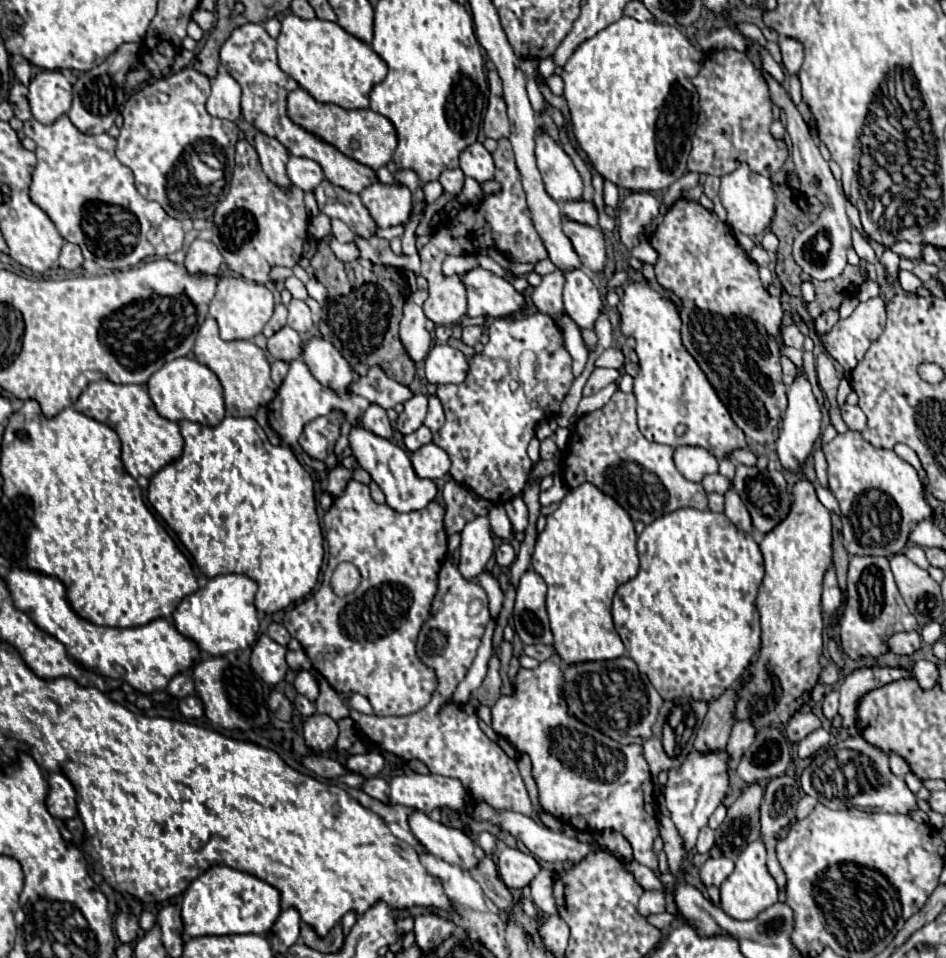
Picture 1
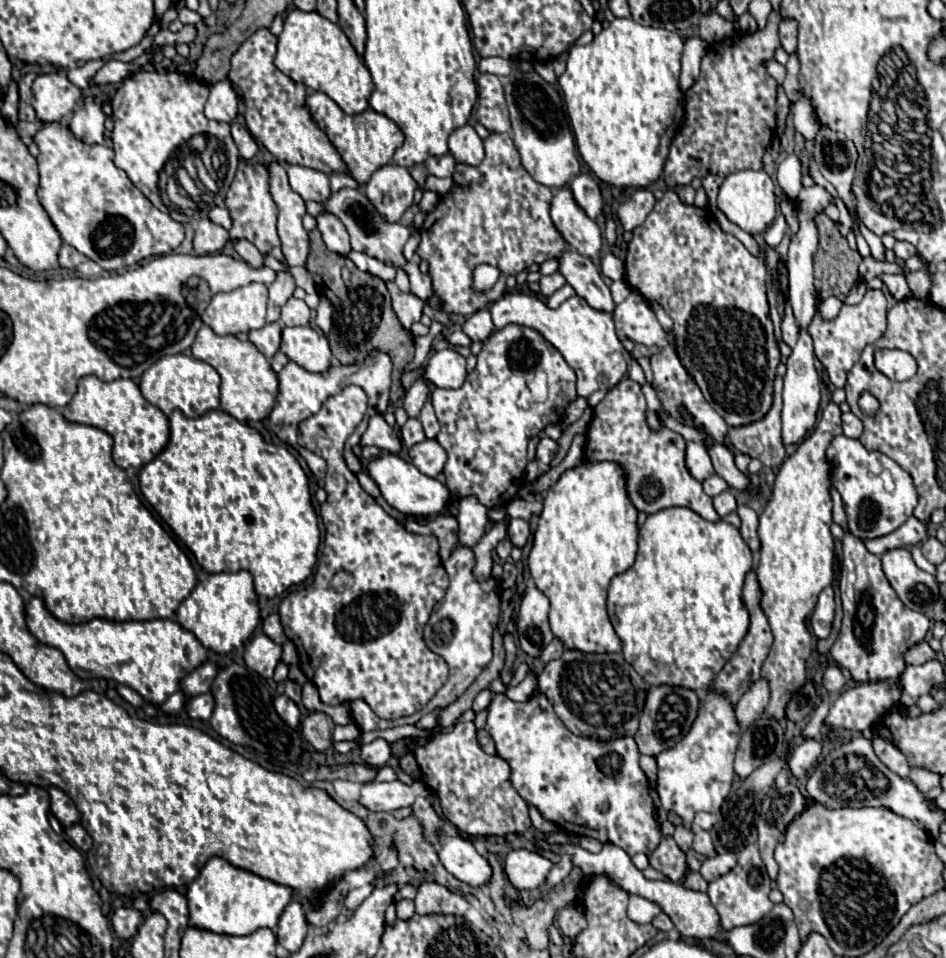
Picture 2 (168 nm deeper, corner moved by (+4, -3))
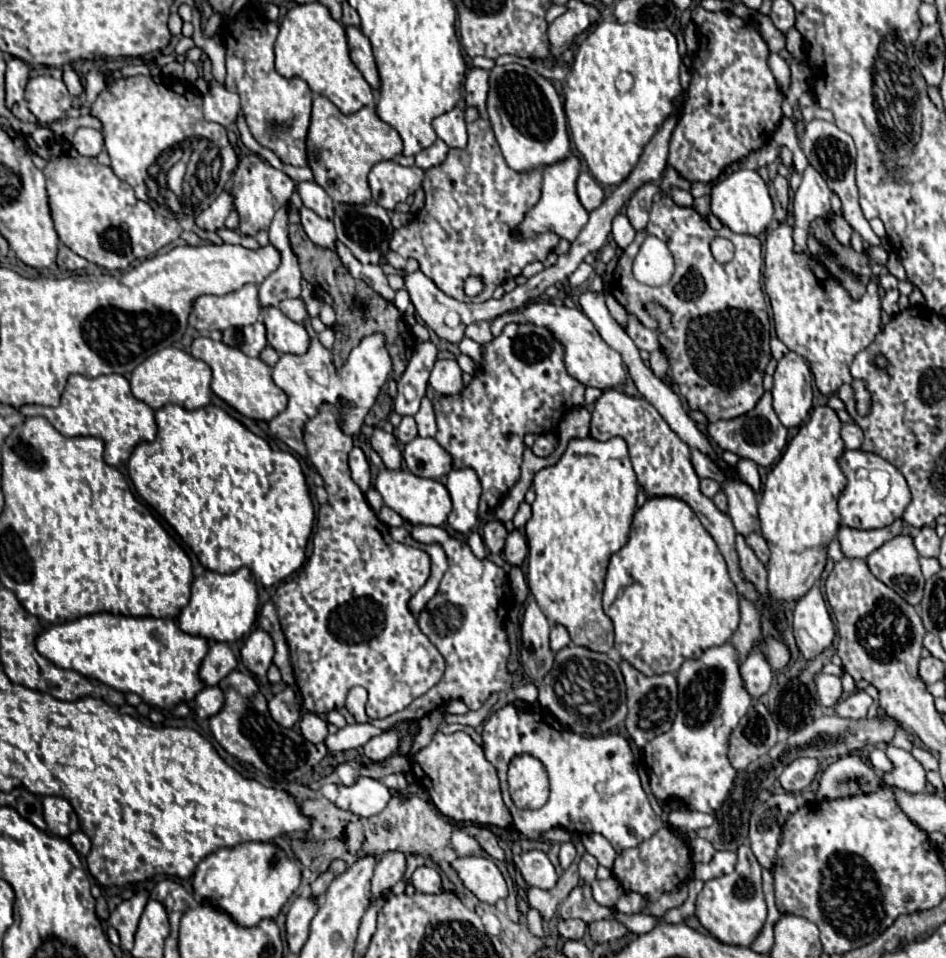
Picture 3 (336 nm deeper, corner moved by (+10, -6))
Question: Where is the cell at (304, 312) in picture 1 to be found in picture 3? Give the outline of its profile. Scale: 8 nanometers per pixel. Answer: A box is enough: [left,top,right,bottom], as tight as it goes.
[278,299,308,323]

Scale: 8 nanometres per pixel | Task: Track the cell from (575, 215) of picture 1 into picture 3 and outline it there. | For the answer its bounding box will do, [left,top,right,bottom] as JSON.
[576,173,604,211]

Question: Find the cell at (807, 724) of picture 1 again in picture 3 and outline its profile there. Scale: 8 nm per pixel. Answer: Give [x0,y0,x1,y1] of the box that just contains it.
[836,691,872,719]

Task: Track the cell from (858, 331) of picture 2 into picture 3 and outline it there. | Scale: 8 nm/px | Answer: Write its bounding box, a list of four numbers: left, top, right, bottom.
[764,225,880,393]

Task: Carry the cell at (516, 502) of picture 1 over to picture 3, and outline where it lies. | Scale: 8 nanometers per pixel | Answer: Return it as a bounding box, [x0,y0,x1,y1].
[504,529,528,565]

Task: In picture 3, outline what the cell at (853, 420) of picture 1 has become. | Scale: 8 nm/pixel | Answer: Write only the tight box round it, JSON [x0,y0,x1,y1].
[840,423,864,449]

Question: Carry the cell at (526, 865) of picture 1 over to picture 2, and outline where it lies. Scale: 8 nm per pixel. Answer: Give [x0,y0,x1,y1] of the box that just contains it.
[504,850,554,890]

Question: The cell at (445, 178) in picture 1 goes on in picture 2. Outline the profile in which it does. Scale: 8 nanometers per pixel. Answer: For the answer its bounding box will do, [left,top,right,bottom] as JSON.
[426,152,456,178]

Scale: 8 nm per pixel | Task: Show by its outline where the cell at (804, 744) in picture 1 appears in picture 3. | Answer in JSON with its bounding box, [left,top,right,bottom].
[778,757,818,793]

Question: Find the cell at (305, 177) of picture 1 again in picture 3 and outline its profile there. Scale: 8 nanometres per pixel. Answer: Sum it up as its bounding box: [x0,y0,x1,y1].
[296,181,334,219]

